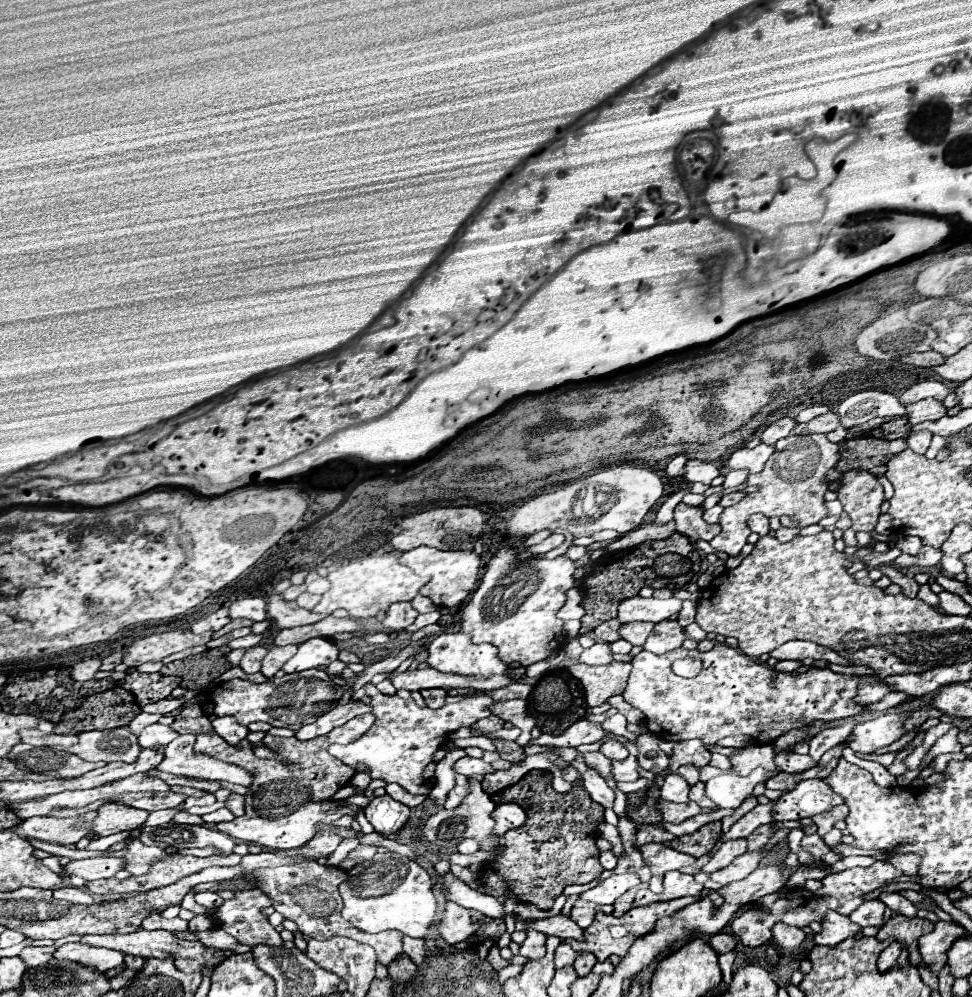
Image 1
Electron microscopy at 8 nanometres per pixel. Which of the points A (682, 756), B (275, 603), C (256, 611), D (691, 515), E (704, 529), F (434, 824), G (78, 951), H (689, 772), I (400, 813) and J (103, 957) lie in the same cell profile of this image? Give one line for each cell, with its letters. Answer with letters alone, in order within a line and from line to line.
A
B
C
D E
F
G J
H
I

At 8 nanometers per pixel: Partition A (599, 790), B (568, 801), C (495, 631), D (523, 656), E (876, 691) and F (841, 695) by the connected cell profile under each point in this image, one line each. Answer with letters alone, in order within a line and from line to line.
A
B
C D
E
F

